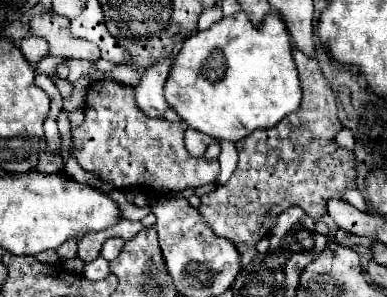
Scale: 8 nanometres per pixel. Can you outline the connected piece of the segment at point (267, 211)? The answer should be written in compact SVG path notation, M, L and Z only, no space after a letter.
M295 49L295 63L303 87L299 111L287 115L271 129L253 131L243 141L237 141L239 163L231 179L201 197L201 219L217 237L237 247L241 267L247 267L257 255L257 241L273 229L277 213L285 207L299 205L307 215L319 219L325 213L325 201L329 197L343 199L343 191L355 187L355 155L337 149L333 143L333 137L341 131L335 95L317 61L311 61Z

